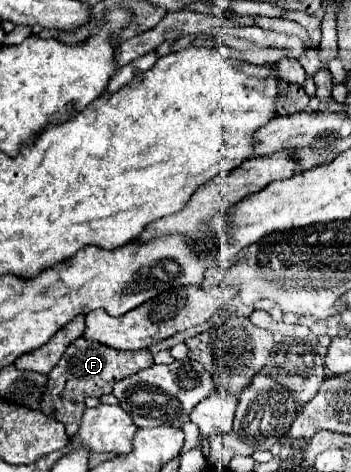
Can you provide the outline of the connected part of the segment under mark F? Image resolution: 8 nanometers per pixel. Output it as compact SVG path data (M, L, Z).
M78 338L66 348L60 362L48 374L48 384L46 392L42 394L40 410L46 412L46 416L62 422L66 426L66 434L72 438L78 430L84 410L84 404L78 404L80 400L84 400L86 396L110 394L118 380L150 366L154 366L154 356L150 350L116 350L94 340Z

